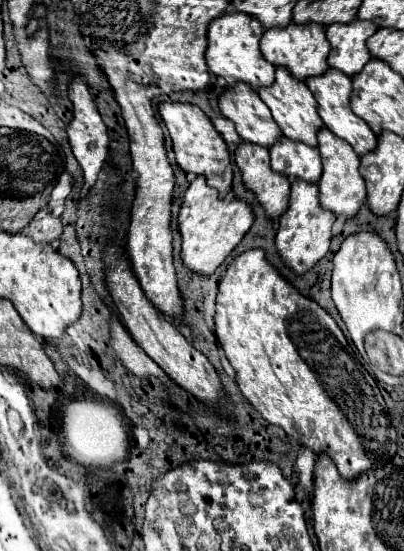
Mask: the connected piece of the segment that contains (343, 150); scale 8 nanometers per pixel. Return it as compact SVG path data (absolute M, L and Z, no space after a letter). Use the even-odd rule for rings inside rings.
M326 127L318 131L318 151L322 157L322 165L324 165L322 177L318 181L322 209L328 209L338 217L340 215L344 215L348 219L354 217L366 199L366 185L364 185L364 179L358 171L360 157L354 153L354 149L344 139L338 139Z

